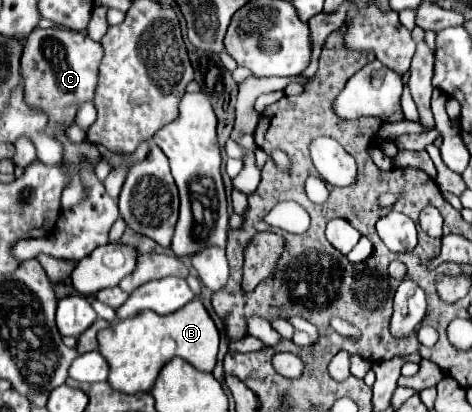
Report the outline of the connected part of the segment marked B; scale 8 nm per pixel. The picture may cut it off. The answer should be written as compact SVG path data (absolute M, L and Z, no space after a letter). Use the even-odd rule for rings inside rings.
M199 298L191 300L177 312L165 316L143 310L131 318L117 320L111 328L101 330L97 340L99 340L99 352L111 366L109 384L125 394L149 392L151 386L155 384L159 370L175 356L185 358L197 370L211 372L215 368L219 348L219 332Z

